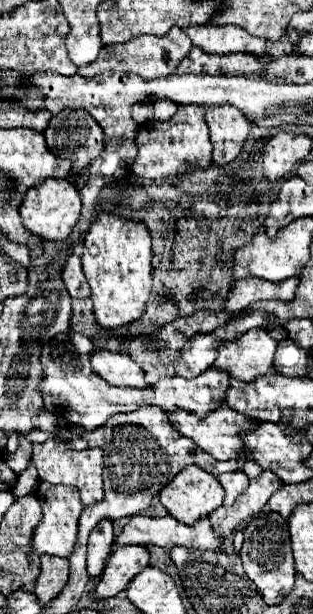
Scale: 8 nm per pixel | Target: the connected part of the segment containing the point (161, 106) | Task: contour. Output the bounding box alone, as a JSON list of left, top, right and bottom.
[155,101,179,121]

